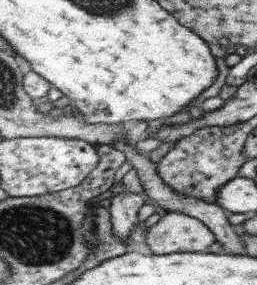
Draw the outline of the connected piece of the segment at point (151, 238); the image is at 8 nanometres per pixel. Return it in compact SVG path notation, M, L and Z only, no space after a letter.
M169 212L147 231L150 253L202 253L217 241L217 234L200 218Z

